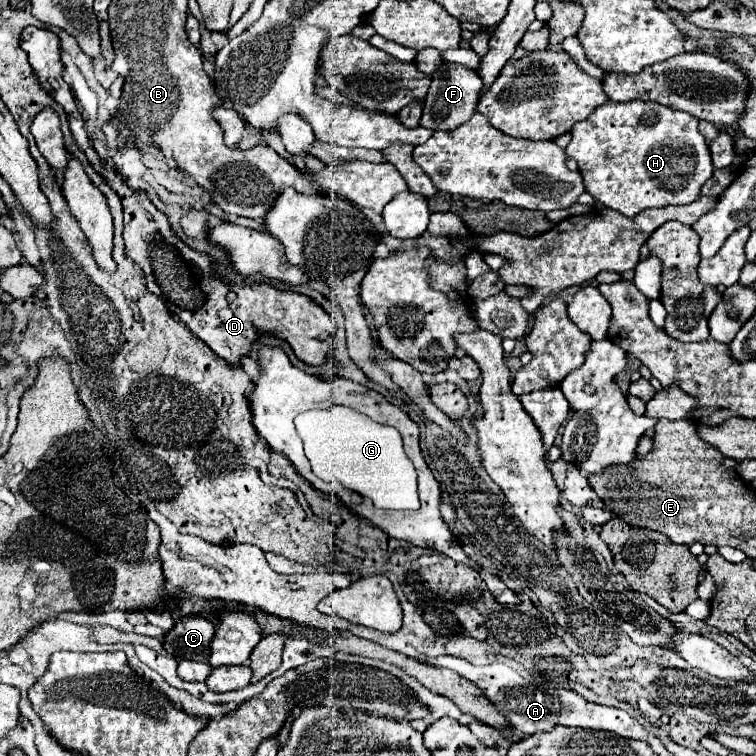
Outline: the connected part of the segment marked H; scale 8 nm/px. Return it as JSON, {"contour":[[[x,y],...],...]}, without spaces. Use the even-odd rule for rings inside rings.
{"contour":[[[607,102],[597,108],[587,120],[577,122],[571,130],[571,142],[565,154],[579,164],[585,190],[603,206],[609,206],[627,218],[647,210],[663,206],[685,206],[699,198],[701,186],[713,174],[711,152],[707,140],[697,130],[697,118],[687,112],[671,110],[655,102]]]}

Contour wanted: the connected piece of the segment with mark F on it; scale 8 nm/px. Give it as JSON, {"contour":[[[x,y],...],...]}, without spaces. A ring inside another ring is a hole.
{"contour":[[[441,62],[441,68],[437,68],[437,72],[433,74],[431,80],[433,80],[433,84],[427,92],[419,126],[429,128],[429,130],[453,130],[459,124],[467,122],[477,106],[479,92],[483,88],[477,72],[473,72],[471,68],[463,68],[461,64]]]}

